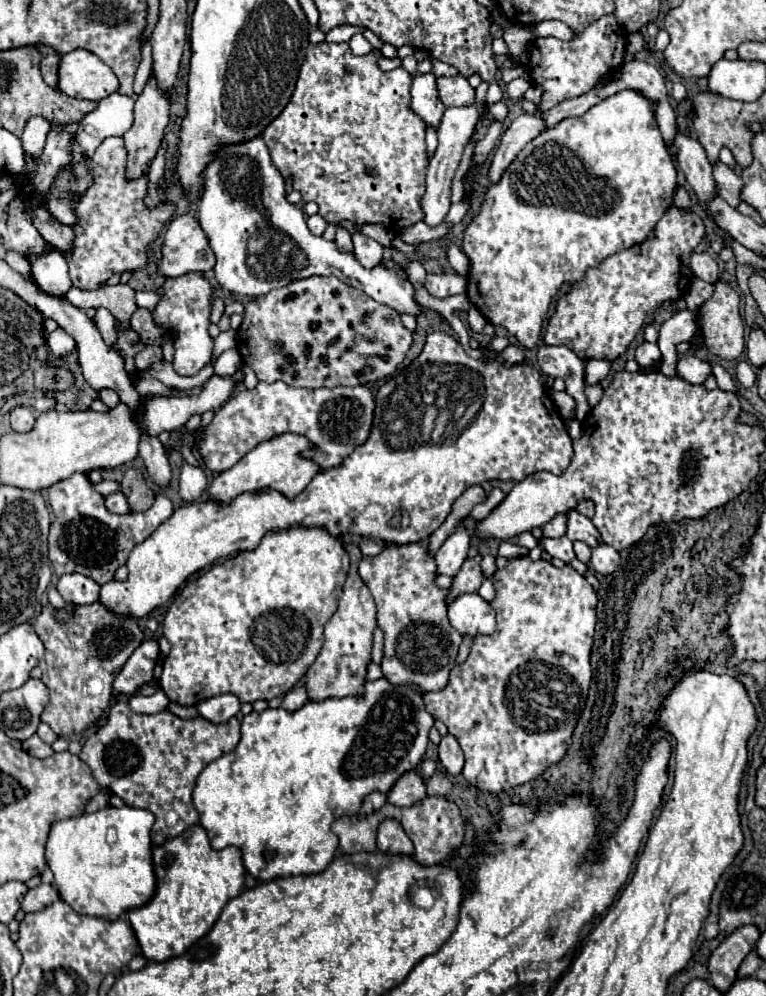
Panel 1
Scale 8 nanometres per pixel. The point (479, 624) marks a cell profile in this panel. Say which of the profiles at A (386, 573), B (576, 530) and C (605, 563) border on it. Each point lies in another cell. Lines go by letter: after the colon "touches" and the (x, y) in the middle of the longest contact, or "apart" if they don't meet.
A: touches (450, 621)
B: apart
C: apart

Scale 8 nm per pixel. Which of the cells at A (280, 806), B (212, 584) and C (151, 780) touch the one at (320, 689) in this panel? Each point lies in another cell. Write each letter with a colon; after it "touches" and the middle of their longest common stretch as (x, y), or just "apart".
A: touches (340, 697)
B: touches (336, 606)
C: apart

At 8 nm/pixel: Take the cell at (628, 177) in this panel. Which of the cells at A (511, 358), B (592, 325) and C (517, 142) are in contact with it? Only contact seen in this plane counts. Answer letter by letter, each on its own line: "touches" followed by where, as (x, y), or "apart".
A: touches (518, 344)
B: touches (623, 249)
C: touches (516, 156)

